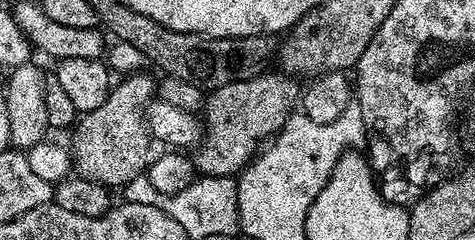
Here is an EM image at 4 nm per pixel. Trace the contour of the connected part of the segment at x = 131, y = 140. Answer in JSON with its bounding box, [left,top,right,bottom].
[70,70,154,188]

